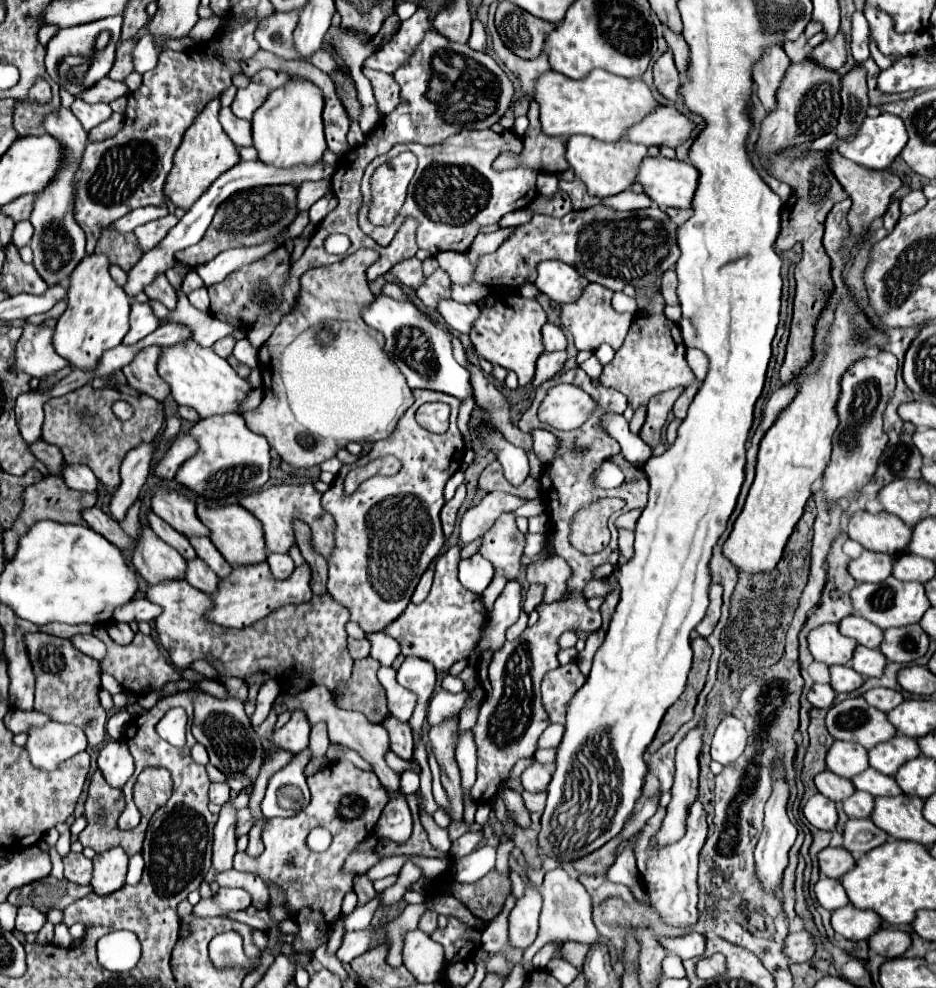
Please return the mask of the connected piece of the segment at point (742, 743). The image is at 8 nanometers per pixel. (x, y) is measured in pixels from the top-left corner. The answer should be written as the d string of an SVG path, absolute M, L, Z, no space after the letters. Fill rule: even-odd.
M734 715L724 717L712 739L712 747L710 747L712 759L722 765L728 765L742 755L744 747L746 747L744 723Z

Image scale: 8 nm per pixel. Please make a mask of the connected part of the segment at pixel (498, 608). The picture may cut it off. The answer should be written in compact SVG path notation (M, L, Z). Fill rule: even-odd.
M508 581L504 591L500 593L500 597L494 603L494 611L490 615L492 617L490 629L488 629L486 637L480 639L480 643L478 643L480 651L498 649L506 641L506 637L504 637L506 629L516 623L520 613L522 613L522 587L518 581Z

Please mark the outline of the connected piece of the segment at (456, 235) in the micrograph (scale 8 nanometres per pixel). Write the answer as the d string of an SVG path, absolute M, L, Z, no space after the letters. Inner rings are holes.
M494 125L484 131L460 131L448 137L444 143L436 145L418 145L406 143L396 145L388 153L376 157L365 169L361 181L363 205L358 214L358 223L366 235L370 235L380 245L390 245L394 235L406 217L414 217L418 221L418 247L438 255L442 251L458 251L466 253L474 237L482 227L498 223L506 213L528 207L536 197L536 171L528 167L518 167L512 171L496 171L492 169L492 161L502 151L520 153L522 141L508 129ZM412 151L418 157L418 169L410 181L406 203L398 215L398 219L388 226L376 226L367 219L367 208L372 201L370 179L380 165L391 160L396 153Z

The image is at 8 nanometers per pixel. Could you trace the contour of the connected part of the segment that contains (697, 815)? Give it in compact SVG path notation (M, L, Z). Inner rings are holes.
M694 801L692 809L688 811L686 819L686 833L680 841L668 843L668 845L656 845L652 843L652 837L660 831L662 819L664 819L666 807L658 807L656 815L648 819L648 823L638 831L636 843L634 843L634 855L638 863L640 877L644 881L644 889L650 897L650 905L660 911L660 915L674 927L678 925L694 925L698 921L698 885L696 885L696 873L698 873L698 853L706 841L706 809L702 801Z

